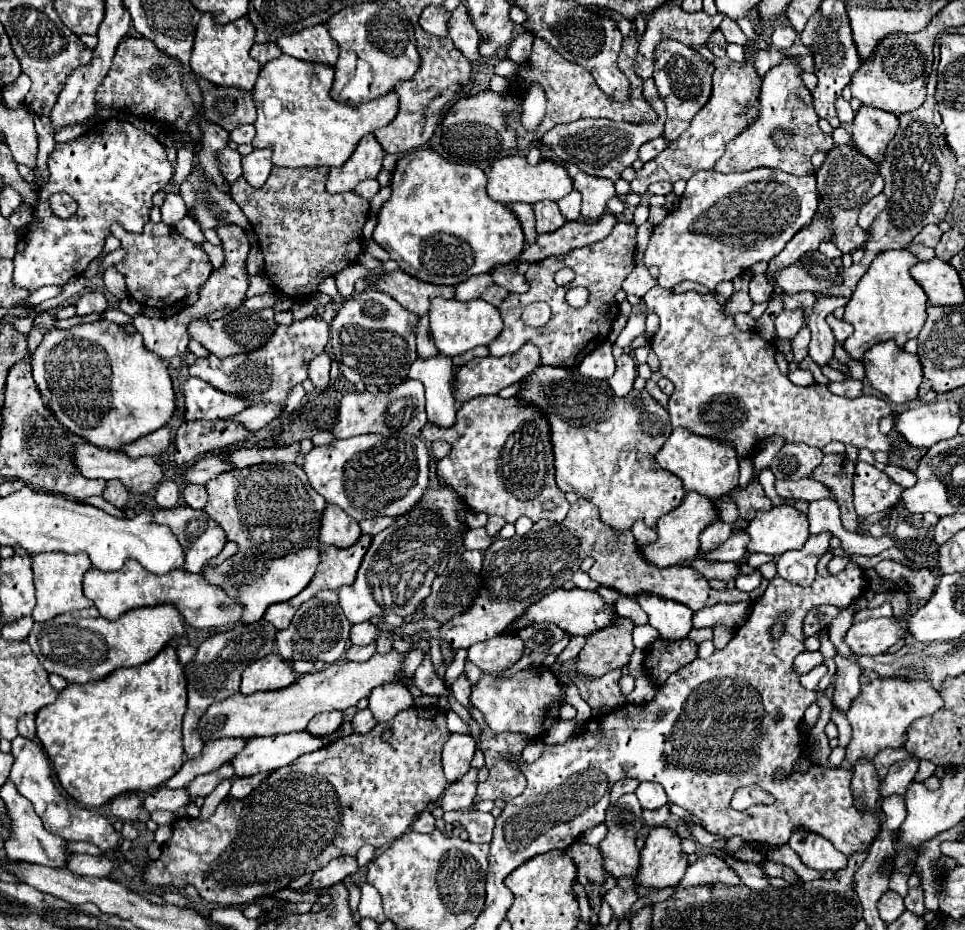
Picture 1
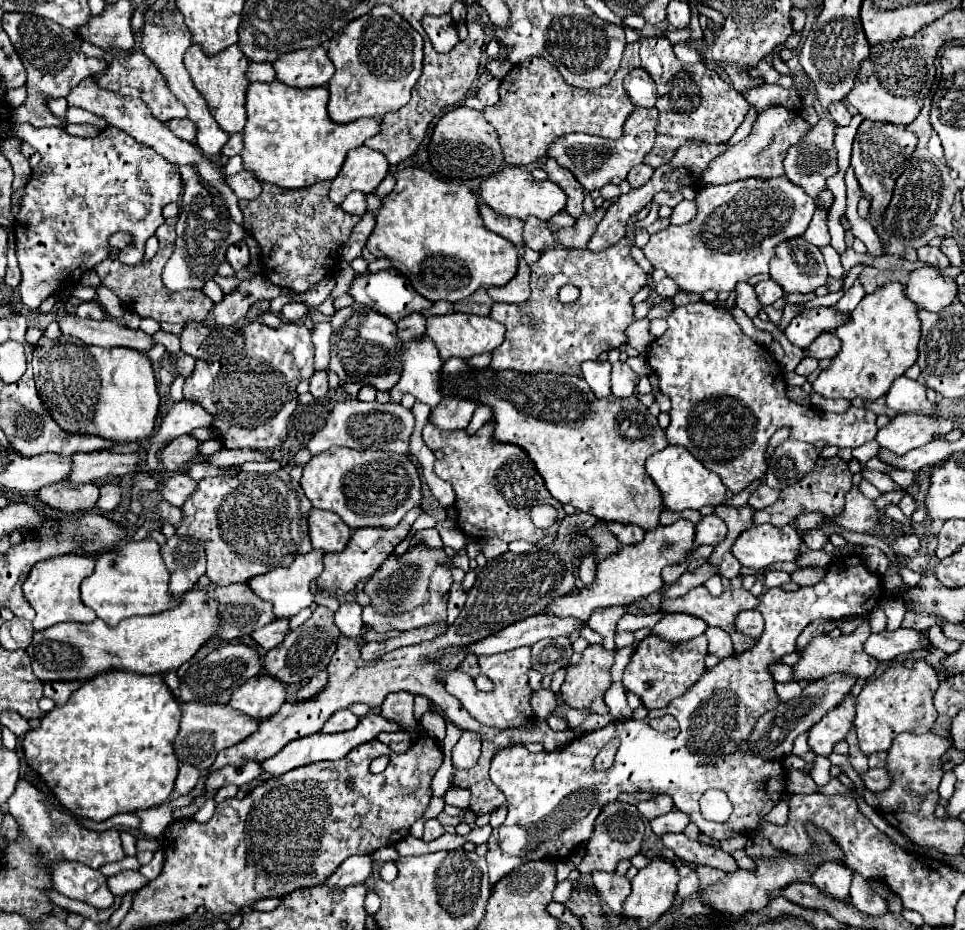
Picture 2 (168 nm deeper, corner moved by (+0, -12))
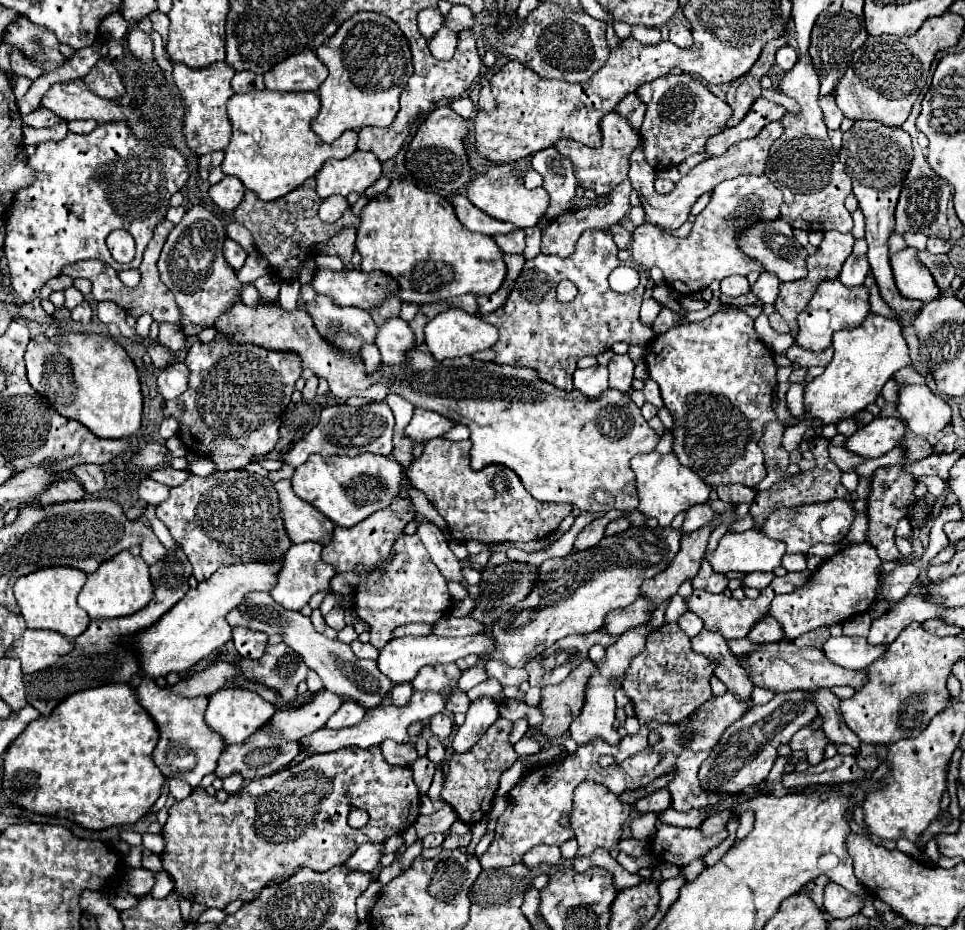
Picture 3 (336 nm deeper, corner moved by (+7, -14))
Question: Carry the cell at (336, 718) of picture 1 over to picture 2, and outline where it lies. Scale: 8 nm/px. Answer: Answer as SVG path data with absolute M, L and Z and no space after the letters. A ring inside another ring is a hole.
M339 710L335 712L323 726L321 732L325 734L333 734L333 732L345 732L345 730L353 730L359 722L359 716L355 716L351 710Z

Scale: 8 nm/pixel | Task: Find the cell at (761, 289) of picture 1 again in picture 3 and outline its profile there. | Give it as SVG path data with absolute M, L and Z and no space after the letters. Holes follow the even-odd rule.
M762 272L760 278L756 280L756 284L752 286L752 292L758 296L760 302L764 302L764 304L774 304L776 294L778 294L778 286L780 286L780 280L778 280L774 274Z

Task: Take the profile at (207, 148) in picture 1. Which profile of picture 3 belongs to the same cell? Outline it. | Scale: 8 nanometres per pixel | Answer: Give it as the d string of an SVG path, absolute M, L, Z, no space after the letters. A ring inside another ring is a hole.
M154 10L154 12L150 14L150 20L152 20L152 24L154 24L154 30L156 30L156 32L160 32L160 36L164 38L164 46L166 46L166 38L168 38L168 24L170 24L168 16L166 16L166 14L162 14L162 12L158 12L158 10Z

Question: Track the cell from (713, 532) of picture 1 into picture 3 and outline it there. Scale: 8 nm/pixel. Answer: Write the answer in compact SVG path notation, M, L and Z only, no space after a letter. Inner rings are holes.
M700 504L700 506L692 506L688 512L686 512L686 518L684 518L684 524L682 524L682 532L690 534L706 524L710 524L714 520L714 512L708 504Z

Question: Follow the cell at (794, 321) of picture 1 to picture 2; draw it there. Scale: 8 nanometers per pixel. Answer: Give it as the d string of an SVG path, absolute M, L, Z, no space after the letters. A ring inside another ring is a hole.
M833 306L805 308L791 320L791 324L785 330L785 336L791 340L791 344L805 350L817 336L821 336L823 332L833 332L847 318L849 318L849 314L843 314Z

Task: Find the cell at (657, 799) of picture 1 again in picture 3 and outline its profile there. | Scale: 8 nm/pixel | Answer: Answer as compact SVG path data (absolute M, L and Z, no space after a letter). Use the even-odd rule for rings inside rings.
M666 788L656 790L656 792L652 792L650 796L640 798L640 800L634 804L634 808L636 808L640 814L648 814L648 812L660 814L660 812L664 812L664 810L670 808L670 794L668 794Z

